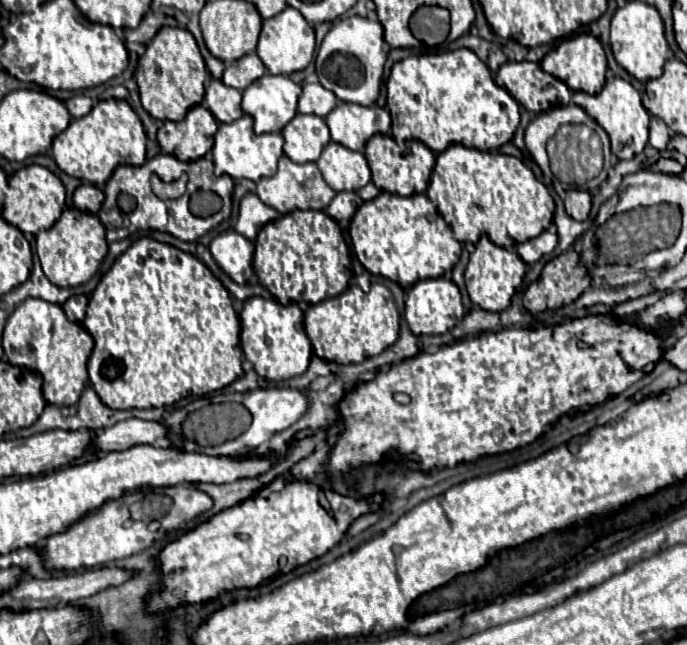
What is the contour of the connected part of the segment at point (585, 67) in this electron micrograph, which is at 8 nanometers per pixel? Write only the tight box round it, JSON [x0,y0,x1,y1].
[541,33,607,95]

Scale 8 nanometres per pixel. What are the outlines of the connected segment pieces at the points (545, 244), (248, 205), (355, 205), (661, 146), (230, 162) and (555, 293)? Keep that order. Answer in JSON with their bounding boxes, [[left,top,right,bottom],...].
[[517,231,557,265],[235,193,279,241],[325,191,361,231],[649,117,671,151],[211,115,283,181],[523,251,591,313]]

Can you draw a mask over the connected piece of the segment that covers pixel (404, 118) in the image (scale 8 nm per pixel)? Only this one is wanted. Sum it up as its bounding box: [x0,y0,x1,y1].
[387,49,519,153]

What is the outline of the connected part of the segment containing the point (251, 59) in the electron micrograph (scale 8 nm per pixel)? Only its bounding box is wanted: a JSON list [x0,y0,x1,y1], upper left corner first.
[223,53,265,89]

